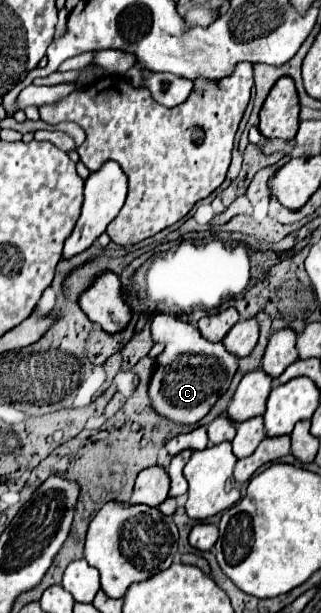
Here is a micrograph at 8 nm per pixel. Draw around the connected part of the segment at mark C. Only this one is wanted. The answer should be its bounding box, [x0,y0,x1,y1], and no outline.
[151,315,237,425]

